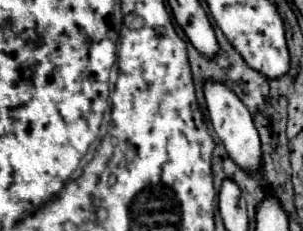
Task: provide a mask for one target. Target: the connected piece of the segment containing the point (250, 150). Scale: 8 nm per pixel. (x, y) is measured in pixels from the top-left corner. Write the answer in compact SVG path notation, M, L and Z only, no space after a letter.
M207 79L203 85L203 93L205 93L205 101L207 101L207 109L209 109L209 117L211 117L211 125L217 133L217 137L223 141L229 157L243 169L247 171L255 171L261 165L261 141L259 141L259 133L253 125L251 113L247 111L247 107L243 105L243 101L235 95L235 91L231 91L229 87L225 87L223 83L215 81L215 79Z

